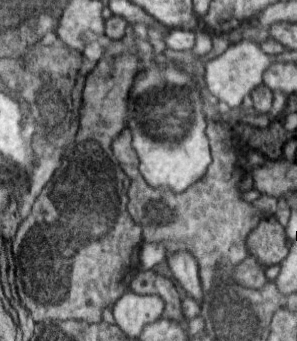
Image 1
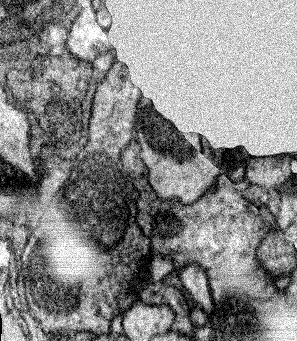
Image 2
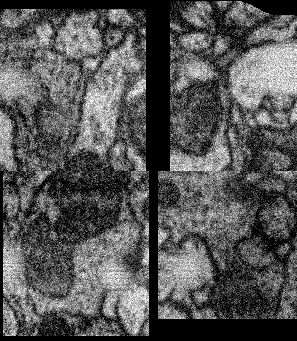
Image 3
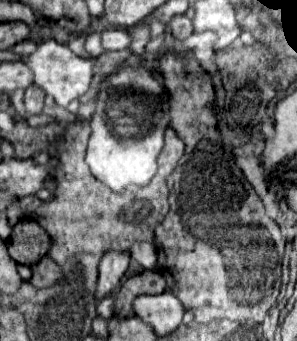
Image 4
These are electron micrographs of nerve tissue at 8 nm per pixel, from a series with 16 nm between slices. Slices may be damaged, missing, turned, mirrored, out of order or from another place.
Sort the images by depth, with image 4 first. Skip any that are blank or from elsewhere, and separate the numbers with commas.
4, 1, 2, 3

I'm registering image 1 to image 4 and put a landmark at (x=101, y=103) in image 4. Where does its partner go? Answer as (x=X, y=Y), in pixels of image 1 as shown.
(x=195, y=103)

